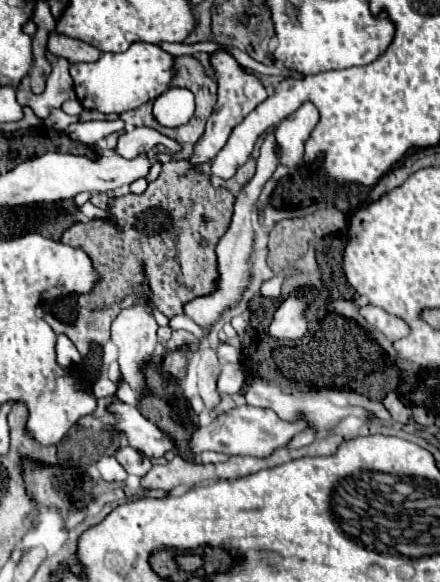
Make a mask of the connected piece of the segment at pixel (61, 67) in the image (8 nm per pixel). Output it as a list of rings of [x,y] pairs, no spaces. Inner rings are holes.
[[[58,59],[52,65],[52,73],[46,81],[46,91],[42,95],[28,95],[28,89],[20,89],[16,93],[18,103],[24,107],[30,107],[36,117],[46,119],[52,109],[60,107],[66,99],[74,99],[74,83],[68,73],[70,61],[68,59]]]

